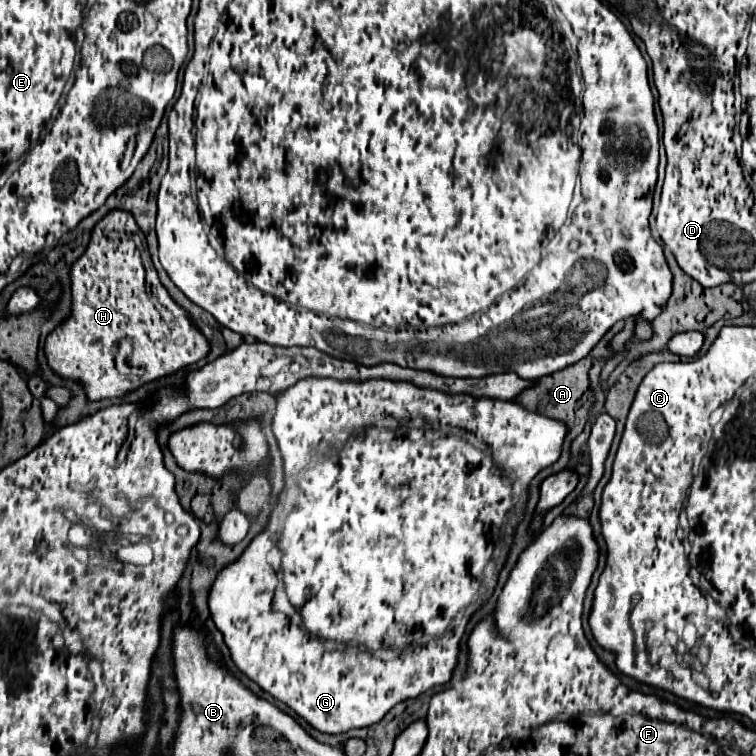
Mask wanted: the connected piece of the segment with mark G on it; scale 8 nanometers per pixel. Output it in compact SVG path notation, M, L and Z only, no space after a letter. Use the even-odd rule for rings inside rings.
M310 377L286 389L284 395L278 395L272 431L284 457L284 491L269 516L266 531L248 545L238 561L224 567L224 573L218 573L208 597L212 619L216 619L216 627L224 635L238 669L258 683L262 691L294 709L314 729L322 733L344 733L374 725L396 703L450 681L458 657L458 643L468 623L468 607L472 615L488 597L488 593L474 595L478 593L480 573L494 551L490 527L504 523L506 513L512 509L512 487L516 483L526 487L538 471L560 457L566 425L538 413L528 413L514 401L448 395L418 389L404 381L354 383ZM386 417L402 423L422 417L426 425L398 431L396 435L374 429L376 421ZM444 427L458 427L464 433L458 437L446 435ZM328 431L350 433L350 441L336 457L324 455L322 449L318 449L318 443ZM470 437L476 437L488 447L496 469L484 455L484 449L480 449L478 443L474 445ZM278 533L280 549L284 551L282 569L286 595L292 605L374 605L372 625L348 625L348 639L344 639L344 627L340 629L340 625L336 625L334 629L336 641L346 641L354 647L366 645L362 663L344 665L346 671L328 671L330 655L326 649L320 649L320 641L324 643L326 639L320 631L314 635L312 631L290 625L288 617L284 617L284 621L272 617L272 591L278 581L272 565L266 563L266 555L272 547L278 547ZM424 635L432 637L426 645L422 645L420 639ZM370 649L396 649L398 655L382 661L382 657L376 657Z

